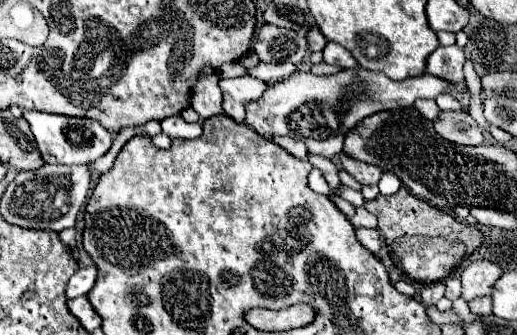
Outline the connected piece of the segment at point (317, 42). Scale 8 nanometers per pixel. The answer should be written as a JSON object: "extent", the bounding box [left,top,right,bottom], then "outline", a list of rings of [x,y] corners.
{"extent":[306,27,326,51],"outline":[[[312,27],[312,29],[308,31],[306,39],[308,39],[308,47],[310,47],[312,51],[322,51],[324,45],[326,45],[326,37],[322,37],[322,33],[320,33],[318,27]]]}

